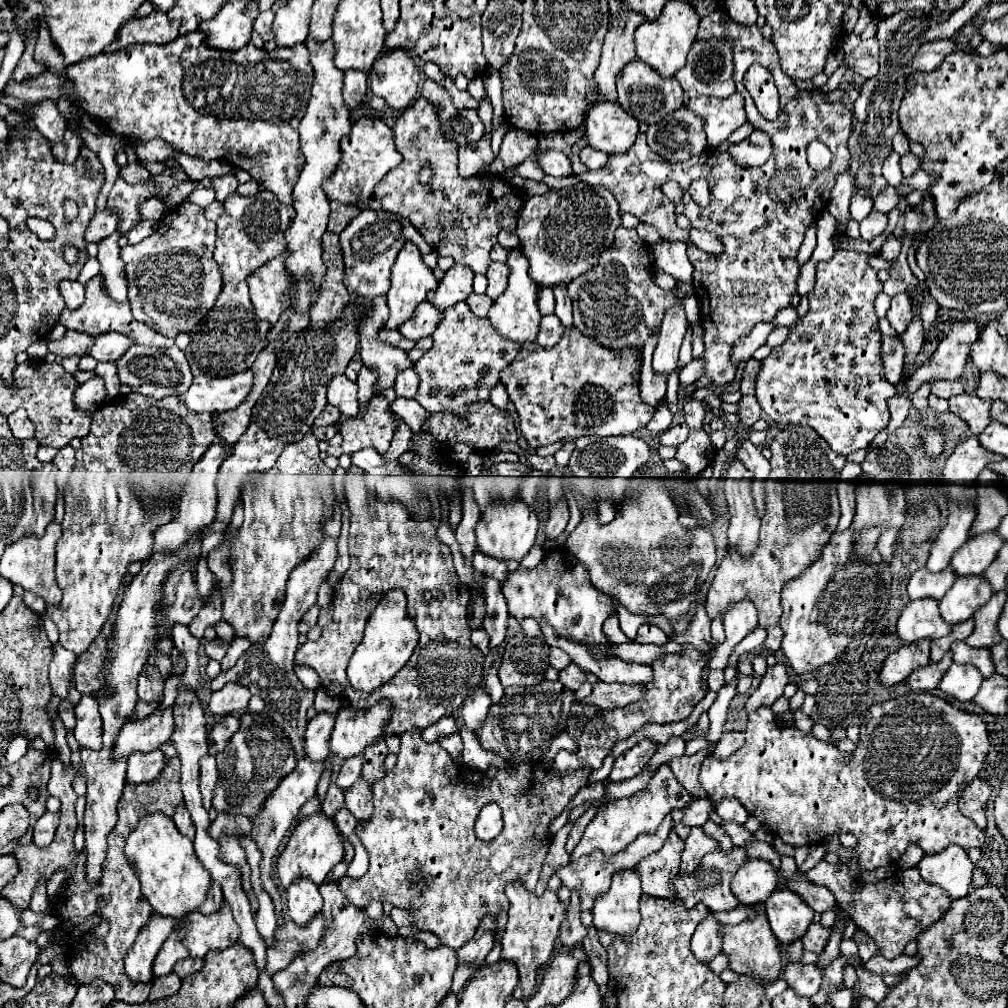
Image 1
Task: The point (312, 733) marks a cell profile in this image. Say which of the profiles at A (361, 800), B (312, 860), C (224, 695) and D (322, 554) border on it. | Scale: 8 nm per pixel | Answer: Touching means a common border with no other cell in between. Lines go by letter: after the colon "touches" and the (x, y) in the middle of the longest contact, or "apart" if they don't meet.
A: apart
B: apart
C: apart
D: touches (303, 740)

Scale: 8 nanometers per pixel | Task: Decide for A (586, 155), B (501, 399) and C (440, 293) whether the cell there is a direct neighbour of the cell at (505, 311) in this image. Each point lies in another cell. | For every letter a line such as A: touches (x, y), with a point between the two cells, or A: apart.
A: apart
B: apart
C: apart

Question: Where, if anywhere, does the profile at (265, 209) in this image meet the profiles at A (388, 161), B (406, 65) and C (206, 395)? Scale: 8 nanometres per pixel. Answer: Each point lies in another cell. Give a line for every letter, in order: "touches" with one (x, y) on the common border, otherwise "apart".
A: apart
B: apart
C: touches (224, 376)

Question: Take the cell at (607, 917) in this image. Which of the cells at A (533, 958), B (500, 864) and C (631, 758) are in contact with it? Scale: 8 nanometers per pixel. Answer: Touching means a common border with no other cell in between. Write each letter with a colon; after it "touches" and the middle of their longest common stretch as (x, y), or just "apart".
A: apart
B: apart
C: apart

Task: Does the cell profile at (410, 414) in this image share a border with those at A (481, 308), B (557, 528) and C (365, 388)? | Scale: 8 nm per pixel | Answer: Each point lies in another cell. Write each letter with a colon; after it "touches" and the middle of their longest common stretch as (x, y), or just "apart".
A: apart
B: apart
C: apart

